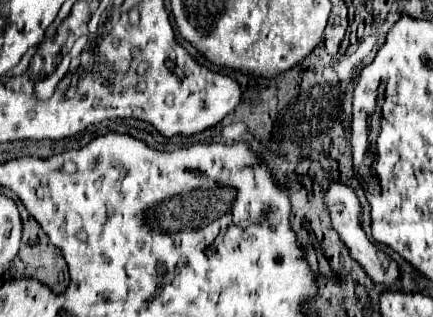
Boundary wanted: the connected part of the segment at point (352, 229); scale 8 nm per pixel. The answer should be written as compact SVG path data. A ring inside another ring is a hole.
M332 184L330 190L326 192L326 206L330 210L334 230L340 234L340 238L348 246L350 254L362 264L366 274L380 286L400 288L400 268L398 268L398 264L388 254L384 254L384 250L380 250L374 242L370 242L366 232L362 230L362 208L360 208L360 202L356 198L356 192L350 186L344 186L344 184Z

